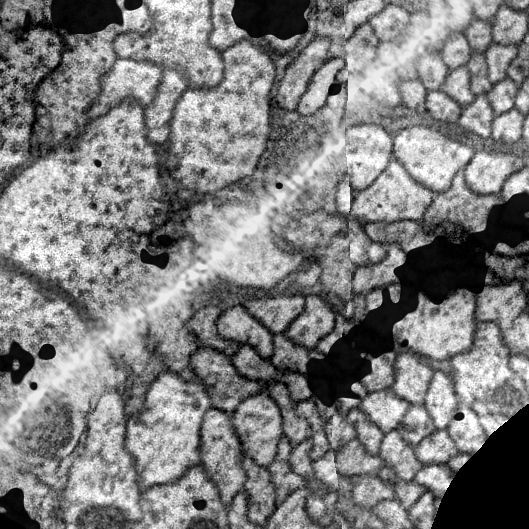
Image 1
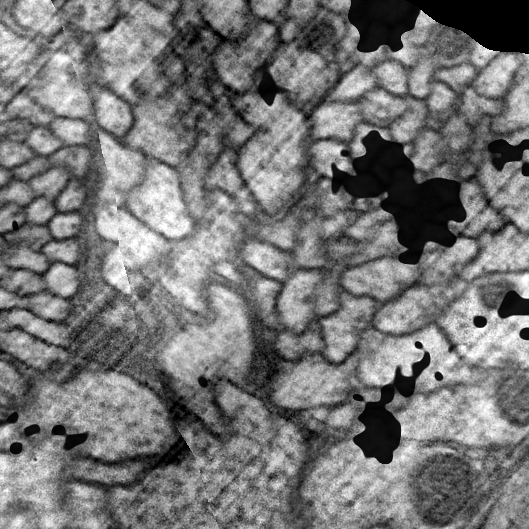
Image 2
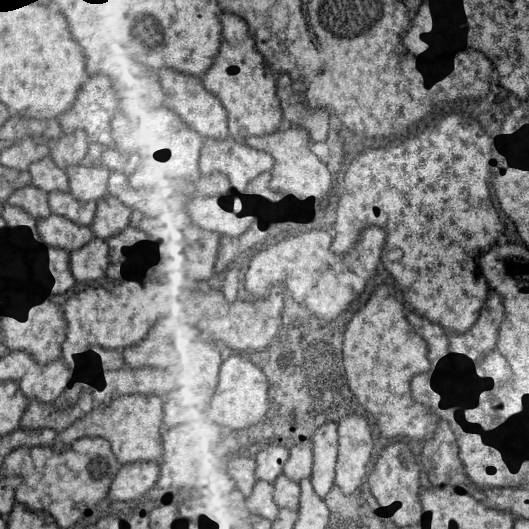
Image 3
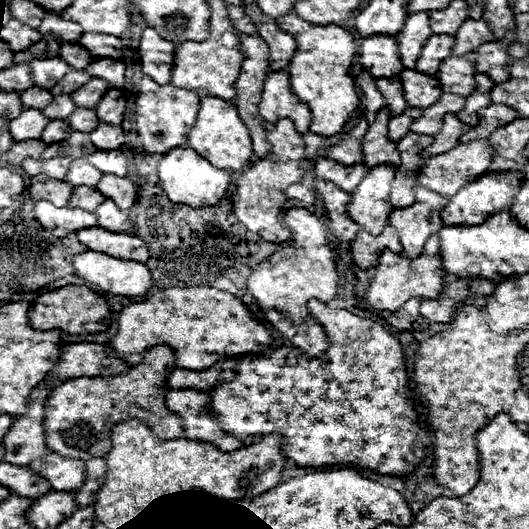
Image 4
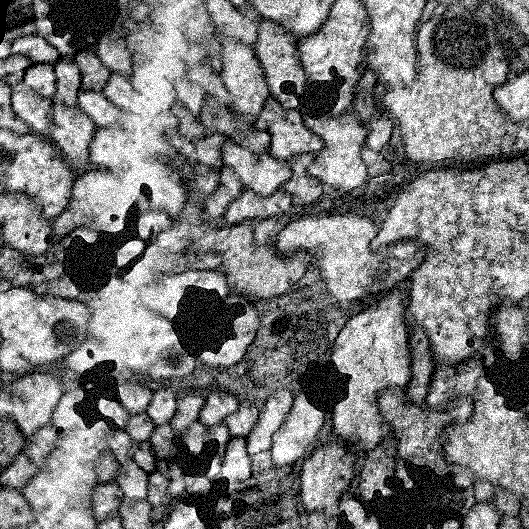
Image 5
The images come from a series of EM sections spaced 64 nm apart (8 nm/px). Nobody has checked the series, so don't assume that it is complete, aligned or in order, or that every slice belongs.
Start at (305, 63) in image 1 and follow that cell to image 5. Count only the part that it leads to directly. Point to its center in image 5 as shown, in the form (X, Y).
(299, 430)

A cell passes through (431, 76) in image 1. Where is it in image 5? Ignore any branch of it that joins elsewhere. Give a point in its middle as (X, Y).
(139, 426)

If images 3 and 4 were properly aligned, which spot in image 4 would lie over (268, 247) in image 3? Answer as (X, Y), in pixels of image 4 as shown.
(325, 237)

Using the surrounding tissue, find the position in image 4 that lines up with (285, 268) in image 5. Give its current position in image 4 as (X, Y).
(272, 223)

